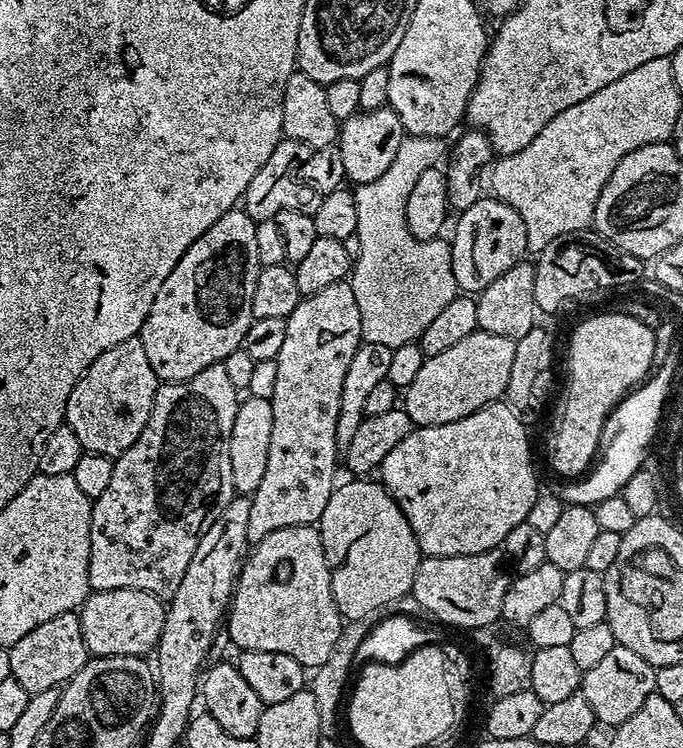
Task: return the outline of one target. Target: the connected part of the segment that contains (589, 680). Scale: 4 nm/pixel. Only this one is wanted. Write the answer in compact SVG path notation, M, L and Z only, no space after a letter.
M616 643L614 650L609 650L593 668L583 672L580 678L579 695L590 702L597 721L601 725L615 726L631 718L646 698L650 698L656 690L656 668L646 658L634 654L634 650L626 650L626 646Z

